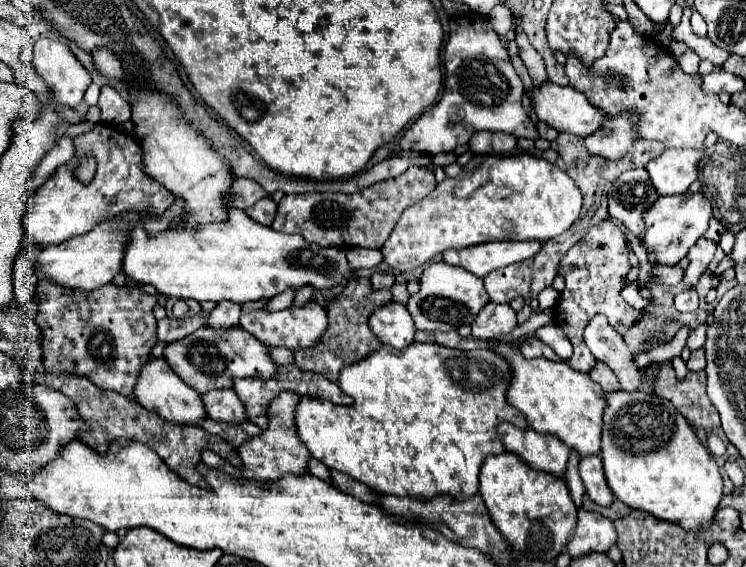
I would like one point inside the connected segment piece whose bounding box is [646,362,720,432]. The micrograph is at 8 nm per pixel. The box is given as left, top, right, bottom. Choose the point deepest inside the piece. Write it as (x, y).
(689, 395)

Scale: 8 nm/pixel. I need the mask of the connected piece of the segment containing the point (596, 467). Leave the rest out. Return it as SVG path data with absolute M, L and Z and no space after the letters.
M590 454L590 456L584 456L580 460L580 476L584 480L584 488L586 488L586 494L600 506L610 506L614 496L612 496L612 490L608 488L606 484L606 478L604 478L604 470L602 470L602 460L598 454Z

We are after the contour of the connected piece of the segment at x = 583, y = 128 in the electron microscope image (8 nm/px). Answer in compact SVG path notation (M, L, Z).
M544 82L538 88L534 86L528 92L528 96L532 100L538 120L556 128L558 132L588 136L588 132L594 132L594 128L600 128L600 122L606 120L606 114L598 108L592 108L592 104L588 104L588 100L584 100L584 96L580 96L580 92L576 92L572 86L558 86L552 82Z

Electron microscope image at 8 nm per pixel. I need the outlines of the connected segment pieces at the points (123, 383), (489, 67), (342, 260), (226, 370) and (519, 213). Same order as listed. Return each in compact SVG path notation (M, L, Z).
M38 278L38 298L40 314L36 316L36 324L42 330L44 368L50 372L80 374L104 390L114 390L118 394L132 396L138 370L146 360L150 360L150 350L158 342L156 318L152 314L152 308L158 302L156 294L146 294L144 290L118 288L114 284L106 284L96 292L68 292L54 290L54 284L48 284L46 280Z
M472 14L470 18L458 18L454 30L450 30L444 48L444 94L438 104L432 106L430 114L422 114L396 142L388 158L400 152L452 152L456 146L466 144L472 132L506 132L516 138L536 140L538 130L522 108L524 86L512 68L510 56L500 42L498 32L492 28L486 16Z
M228 208L226 220L184 226L174 220L170 228L150 236L144 228L146 220L160 216L138 212L134 228L124 250L122 274L138 284L152 284L158 294L172 298L204 300L232 300L244 304L248 300L272 298L286 288L300 288L312 284L314 288L332 288L352 278L346 256L340 248L320 248L308 244L296 234L280 234L268 226L254 222L244 210Z
M240 326L232 328L200 328L194 334L176 340L166 346L164 358L168 360L170 368L196 392L204 394L216 388L232 388L234 378L248 378L260 376L268 378L274 376L276 364L272 362L266 346L248 334Z
M532 154L486 156L472 172L446 178L404 216L382 246L384 262L398 272L412 272L448 248L466 248L498 240L546 242L566 232L580 214L582 194L558 166Z

